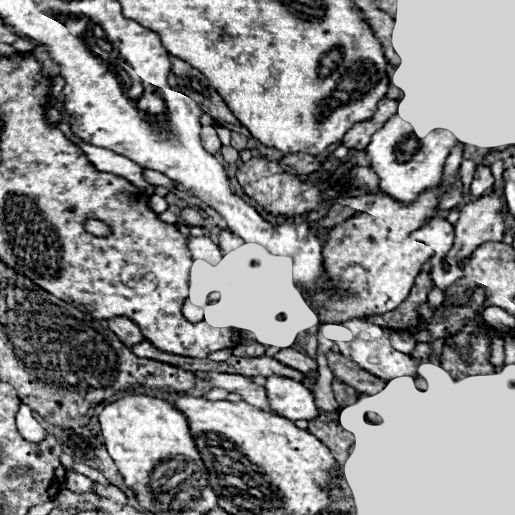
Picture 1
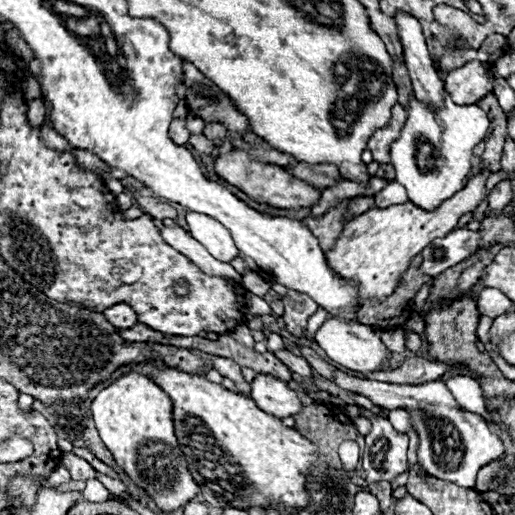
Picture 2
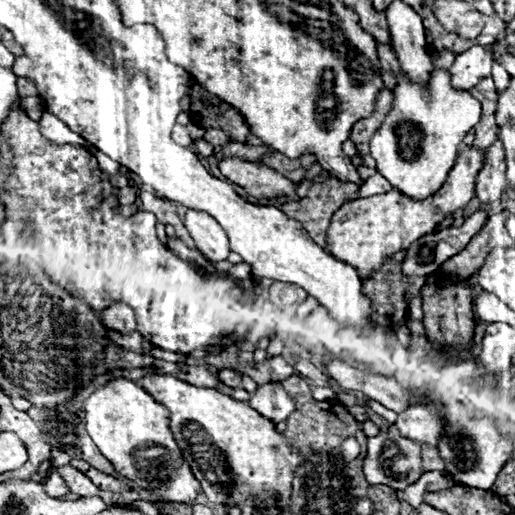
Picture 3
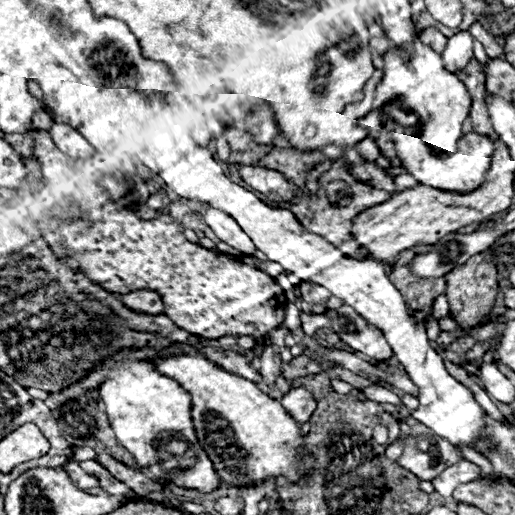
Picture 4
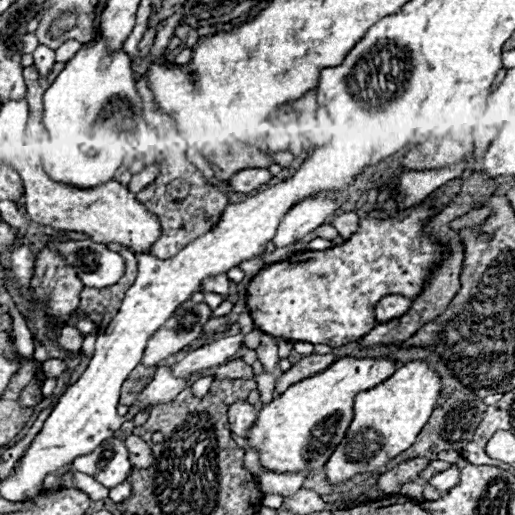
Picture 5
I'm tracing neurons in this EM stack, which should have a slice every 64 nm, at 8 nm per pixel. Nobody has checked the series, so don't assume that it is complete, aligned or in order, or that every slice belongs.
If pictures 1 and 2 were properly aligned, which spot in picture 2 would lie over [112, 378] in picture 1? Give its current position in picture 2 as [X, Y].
[108, 366]

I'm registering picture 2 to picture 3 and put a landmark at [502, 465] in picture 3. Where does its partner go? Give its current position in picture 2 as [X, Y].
[479, 460]

